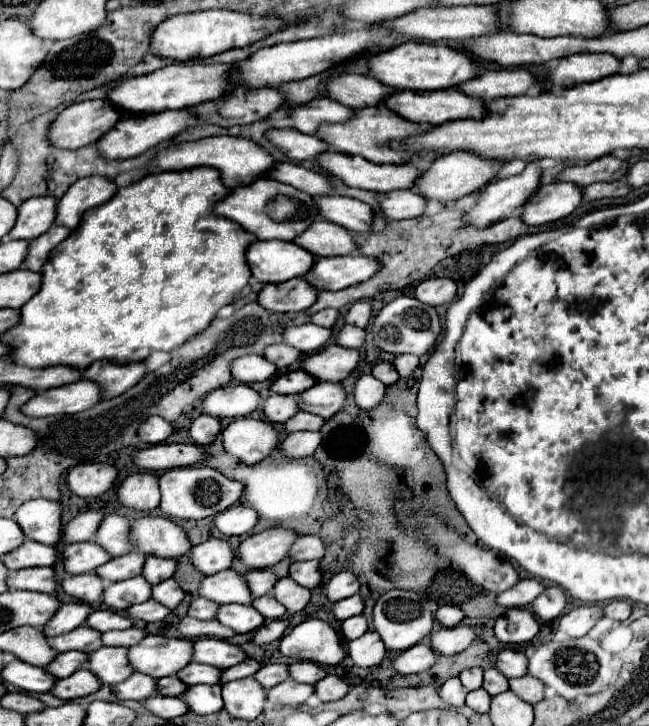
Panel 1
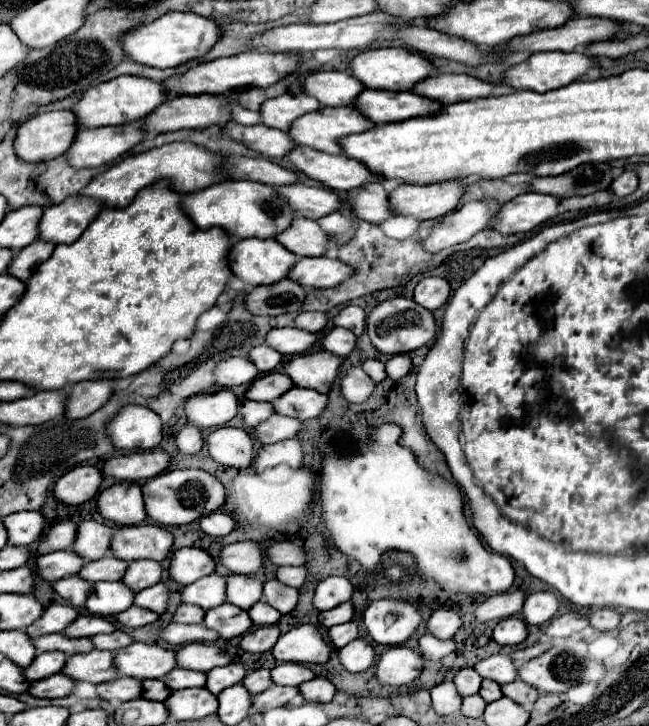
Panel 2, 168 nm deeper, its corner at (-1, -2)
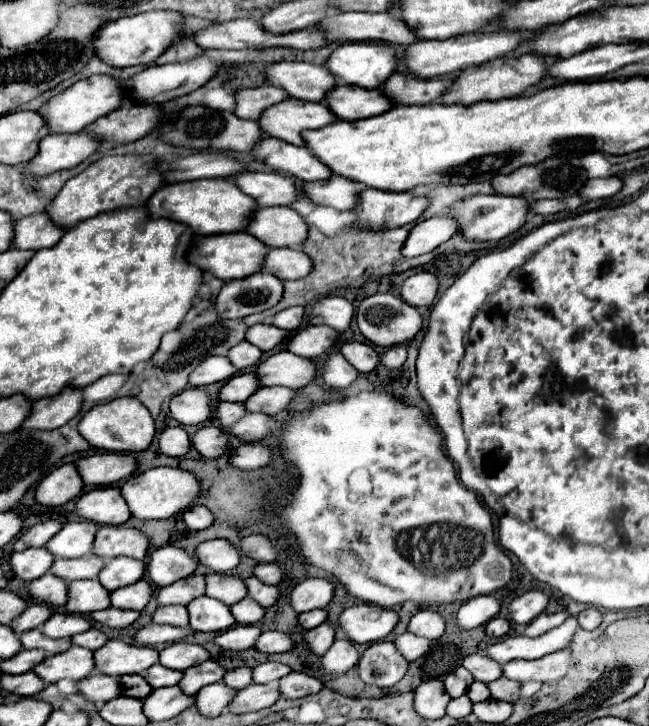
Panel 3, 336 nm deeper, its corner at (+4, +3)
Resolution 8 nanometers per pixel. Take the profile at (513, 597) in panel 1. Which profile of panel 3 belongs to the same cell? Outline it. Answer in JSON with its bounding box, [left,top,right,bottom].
[458,596,500,630]

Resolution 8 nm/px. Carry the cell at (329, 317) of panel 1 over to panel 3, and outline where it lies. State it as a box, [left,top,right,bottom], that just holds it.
[274,306,304,330]

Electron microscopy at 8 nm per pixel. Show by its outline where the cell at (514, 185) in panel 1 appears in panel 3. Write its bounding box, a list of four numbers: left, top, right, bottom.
[402,214,460,258]

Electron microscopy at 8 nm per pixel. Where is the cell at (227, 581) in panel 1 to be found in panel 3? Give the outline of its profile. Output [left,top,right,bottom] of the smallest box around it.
[158,574,204,606]

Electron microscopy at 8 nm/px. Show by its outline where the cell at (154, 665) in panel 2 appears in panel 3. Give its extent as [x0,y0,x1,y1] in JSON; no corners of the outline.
[94,640,158,676]

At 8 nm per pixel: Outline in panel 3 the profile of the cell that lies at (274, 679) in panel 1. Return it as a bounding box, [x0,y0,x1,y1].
[224,668,252,690]

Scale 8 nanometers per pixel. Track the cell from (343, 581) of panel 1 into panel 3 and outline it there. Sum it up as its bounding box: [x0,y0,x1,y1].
[290,578,334,614]

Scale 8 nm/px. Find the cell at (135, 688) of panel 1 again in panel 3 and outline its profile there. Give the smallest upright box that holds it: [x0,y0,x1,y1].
[78,674,120,702]

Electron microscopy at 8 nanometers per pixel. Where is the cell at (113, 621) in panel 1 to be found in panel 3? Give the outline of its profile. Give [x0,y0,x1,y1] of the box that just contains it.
[42,612,92,638]

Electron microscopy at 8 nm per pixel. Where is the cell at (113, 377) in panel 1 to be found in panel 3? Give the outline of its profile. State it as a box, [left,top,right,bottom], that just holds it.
[22,388,82,430]

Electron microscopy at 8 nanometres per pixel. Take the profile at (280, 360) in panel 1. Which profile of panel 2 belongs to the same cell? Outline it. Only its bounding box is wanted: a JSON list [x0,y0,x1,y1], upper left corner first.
[247,345,281,373]

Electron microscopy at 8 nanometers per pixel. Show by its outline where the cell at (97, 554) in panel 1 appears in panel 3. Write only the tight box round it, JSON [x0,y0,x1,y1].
[10,548,54,580]

